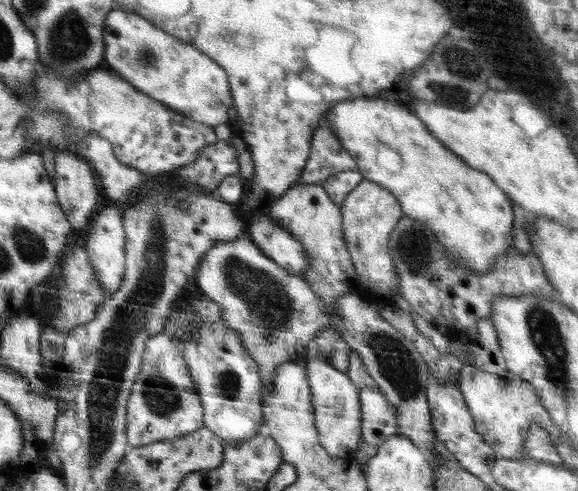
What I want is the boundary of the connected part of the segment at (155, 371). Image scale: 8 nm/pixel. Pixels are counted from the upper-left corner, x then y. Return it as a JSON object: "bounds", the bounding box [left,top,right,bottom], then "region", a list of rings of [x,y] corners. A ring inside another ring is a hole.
{"bounds":[125,332,203,448],"region":[[[164,332],[149,337],[127,403],[125,432],[129,448],[180,438],[202,427],[203,407],[179,342]]]}

